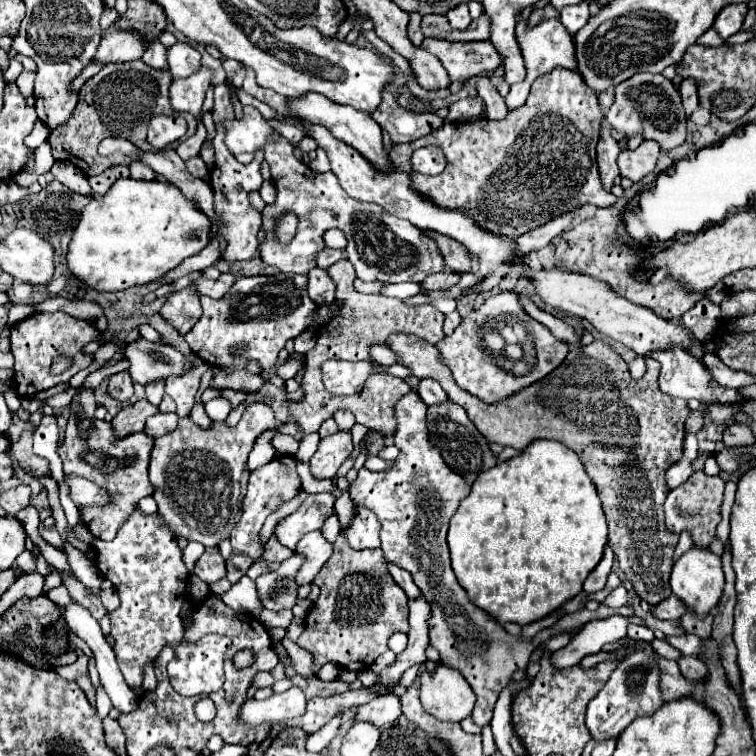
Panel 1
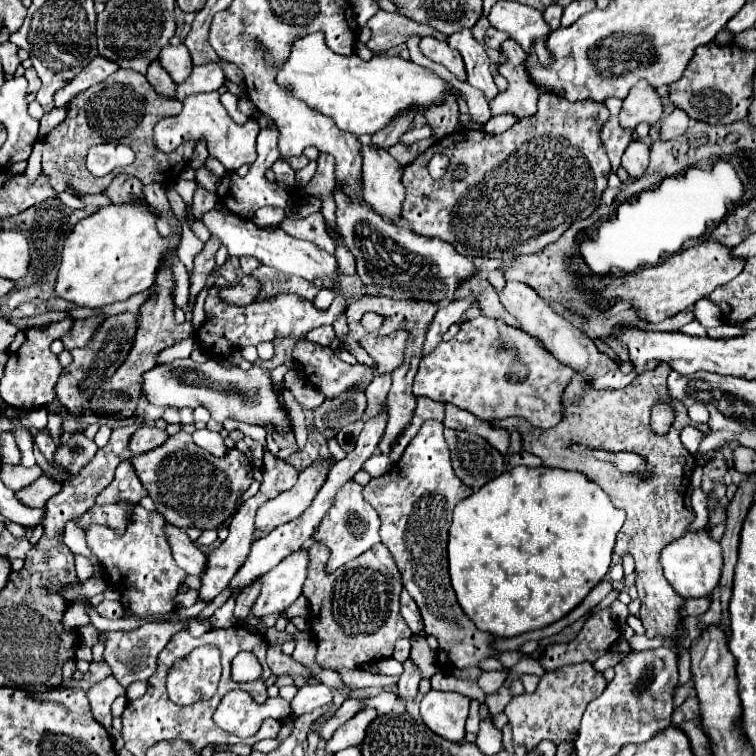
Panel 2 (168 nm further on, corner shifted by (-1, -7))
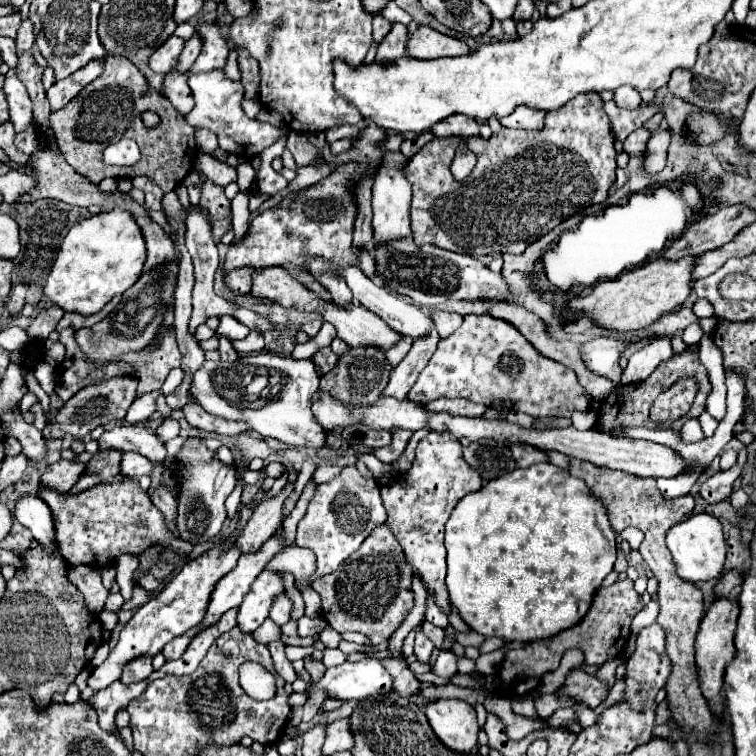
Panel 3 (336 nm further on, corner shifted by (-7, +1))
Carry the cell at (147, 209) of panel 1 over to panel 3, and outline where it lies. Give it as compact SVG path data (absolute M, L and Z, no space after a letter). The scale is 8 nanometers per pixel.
M114 208L76 222L60 244L54 266L46 278L46 298L66 312L92 316L116 294L126 292L142 274L146 246L142 232L130 212Z

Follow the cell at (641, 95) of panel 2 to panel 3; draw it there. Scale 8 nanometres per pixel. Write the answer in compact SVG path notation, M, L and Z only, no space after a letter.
M620 86L616 92L614 92L614 102L618 104L618 108L628 108L628 110L634 110L640 106L640 94L634 90L634 88L628 88L628 86Z

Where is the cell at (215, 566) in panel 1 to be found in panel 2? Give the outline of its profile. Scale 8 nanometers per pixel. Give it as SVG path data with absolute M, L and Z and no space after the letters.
M166 524L166 536L172 546L172 554L176 564L186 570L186 574L202 576L204 574L204 564L208 564L208 556L188 538L188 534L172 524Z

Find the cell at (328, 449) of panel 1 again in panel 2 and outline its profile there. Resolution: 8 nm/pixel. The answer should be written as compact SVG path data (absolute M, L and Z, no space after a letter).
M320 458L318 462L300 472L298 482L290 490L260 506L256 512L256 538L264 538L280 524L298 518L314 500L316 492L320 492L320 488L324 486L328 468L332 468L332 464L334 460Z

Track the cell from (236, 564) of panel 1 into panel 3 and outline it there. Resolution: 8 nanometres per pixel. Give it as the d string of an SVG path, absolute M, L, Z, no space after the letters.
M136 658L130 664L126 664L120 682L124 684L132 684L132 682L140 682L146 680L152 674L152 658Z

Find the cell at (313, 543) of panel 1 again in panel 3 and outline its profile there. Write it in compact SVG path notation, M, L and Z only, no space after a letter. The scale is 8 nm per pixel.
M262 572L250 592L244 596L244 602L238 606L238 616L236 616L236 626L246 632L252 634L268 616L272 600L276 594L280 594L284 590L280 574L276 572Z

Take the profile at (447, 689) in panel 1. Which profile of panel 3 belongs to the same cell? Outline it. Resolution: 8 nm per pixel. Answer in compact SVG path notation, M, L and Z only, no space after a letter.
M436 700L424 708L428 722L452 752L470 752L478 742L478 722L474 708L464 700Z

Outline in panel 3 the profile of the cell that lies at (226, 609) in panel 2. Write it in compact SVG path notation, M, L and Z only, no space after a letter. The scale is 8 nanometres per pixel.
M199 623L194 628L186 631L183 635L177 636L176 638L168 642L168 644L166 644L166 646L164 646L162 650L162 653L166 660L176 660L180 658L180 656L184 654L190 641L192 641L192 638L194 638L194 636L196 636L196 634L198 634L202 630L202 626L200 626Z

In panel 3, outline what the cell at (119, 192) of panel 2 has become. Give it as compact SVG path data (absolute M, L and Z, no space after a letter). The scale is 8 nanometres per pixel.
M136 176L132 180L132 184L134 184L134 188L140 188L144 192L144 196L146 196L146 208L148 210L160 210L162 208L162 196L164 196L164 192L150 178Z

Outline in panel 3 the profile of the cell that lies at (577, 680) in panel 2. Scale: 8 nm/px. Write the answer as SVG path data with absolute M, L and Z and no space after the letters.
M582 670L570 672L570 676L566 678L564 686L558 692L568 694L568 696L576 698L578 702L584 702L590 708L596 708L608 696L606 684L602 684L600 680L596 680L594 676L582 672Z

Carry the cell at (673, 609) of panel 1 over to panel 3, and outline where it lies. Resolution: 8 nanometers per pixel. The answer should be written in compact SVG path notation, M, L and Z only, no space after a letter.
M738 570L726 572L726 574L720 578L720 582L716 584L714 594L716 594L716 596L726 596L732 588L736 588L736 586L740 586L740 584L742 584L742 574L740 574Z

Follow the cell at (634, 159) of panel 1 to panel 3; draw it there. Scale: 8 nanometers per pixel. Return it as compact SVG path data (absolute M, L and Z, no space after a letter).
M638 128L638 130L634 130L634 132L624 140L624 152L626 152L628 156L642 158L648 138L650 138L650 132L648 132L646 128Z

